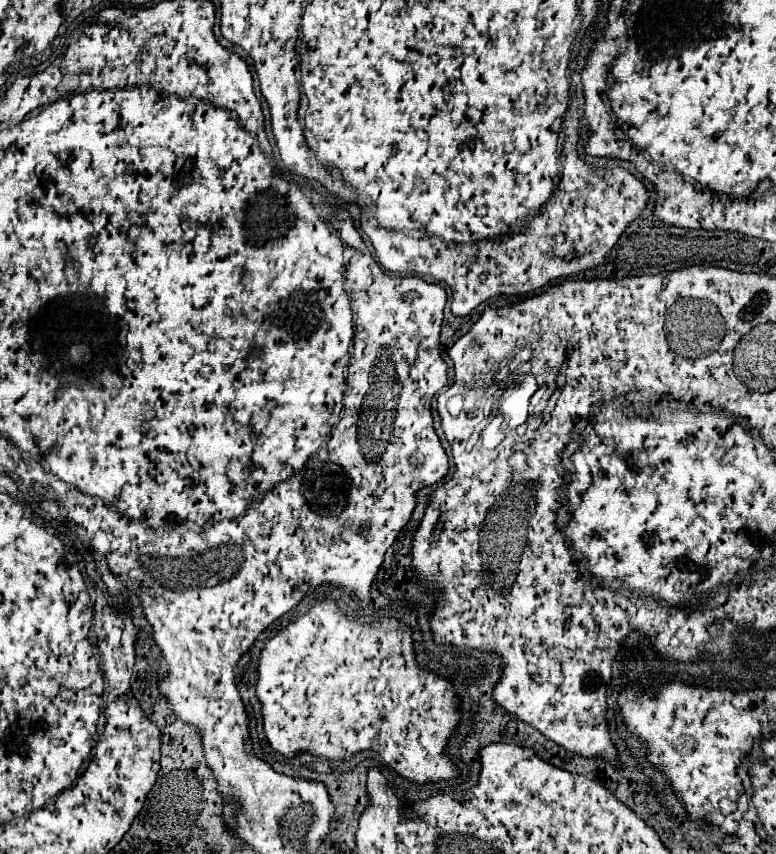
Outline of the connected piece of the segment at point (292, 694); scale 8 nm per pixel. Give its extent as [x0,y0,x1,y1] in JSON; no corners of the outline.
[255,602,459,784]

